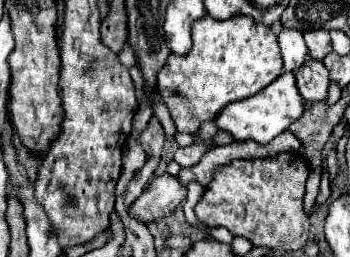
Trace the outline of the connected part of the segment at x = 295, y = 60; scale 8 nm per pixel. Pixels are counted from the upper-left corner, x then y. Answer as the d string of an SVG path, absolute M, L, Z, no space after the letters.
M282 28L278 32L278 44L280 44L280 52L282 52L282 60L284 60L284 70L298 70L298 66L302 66L308 58L308 50L302 38L302 32L294 30L294 28Z

